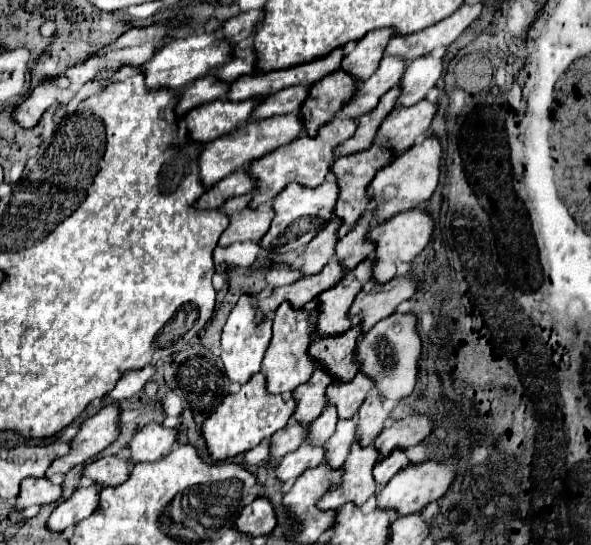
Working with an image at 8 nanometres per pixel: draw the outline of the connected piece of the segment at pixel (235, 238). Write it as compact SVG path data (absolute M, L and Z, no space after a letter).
M243 194L223 204L223 210L229 214L231 224L221 234L219 246L231 246L233 242L241 242L241 240L259 242L265 236L273 220L273 210L253 210L249 208L251 200L253 200L251 194Z

